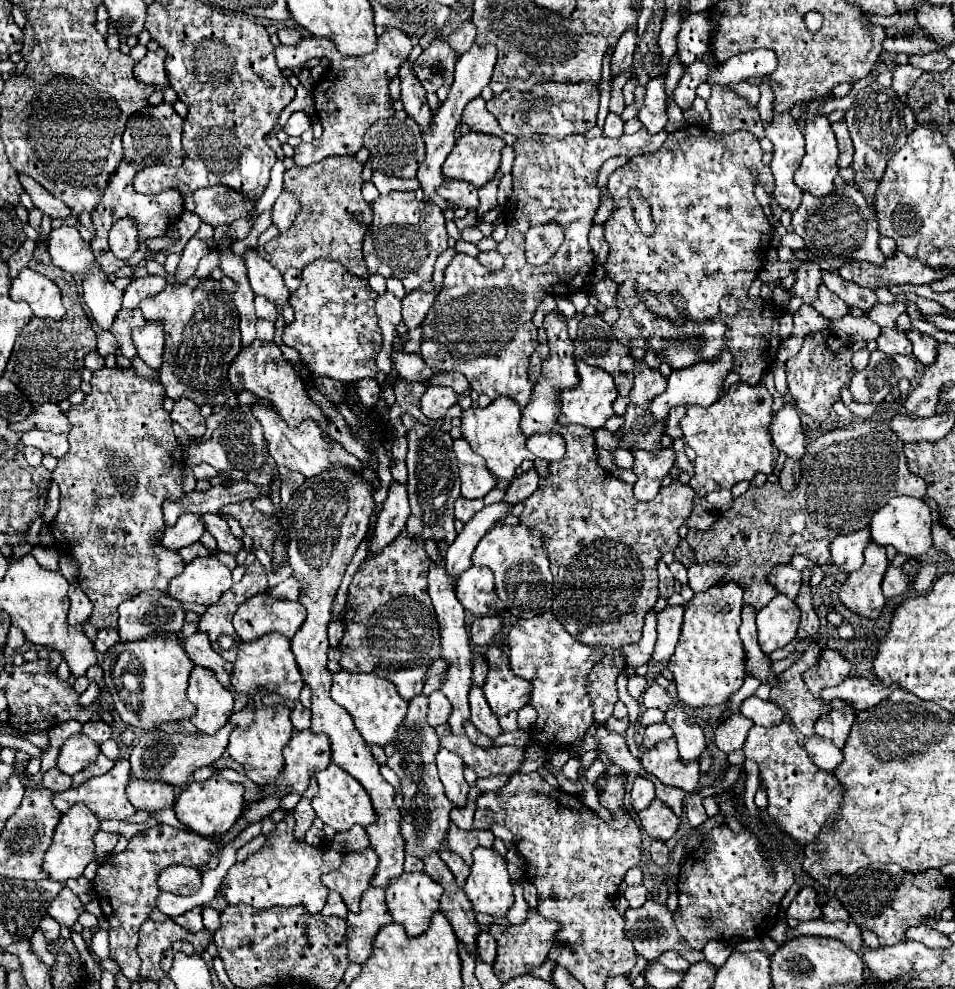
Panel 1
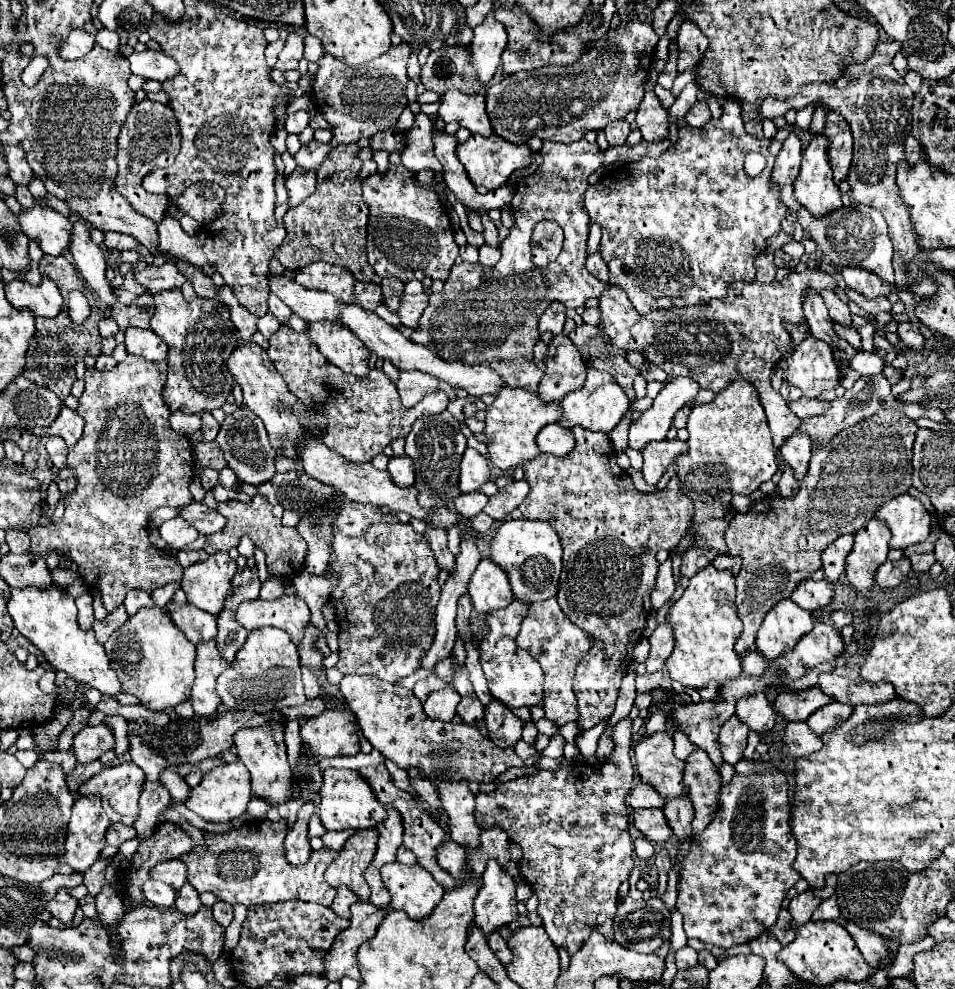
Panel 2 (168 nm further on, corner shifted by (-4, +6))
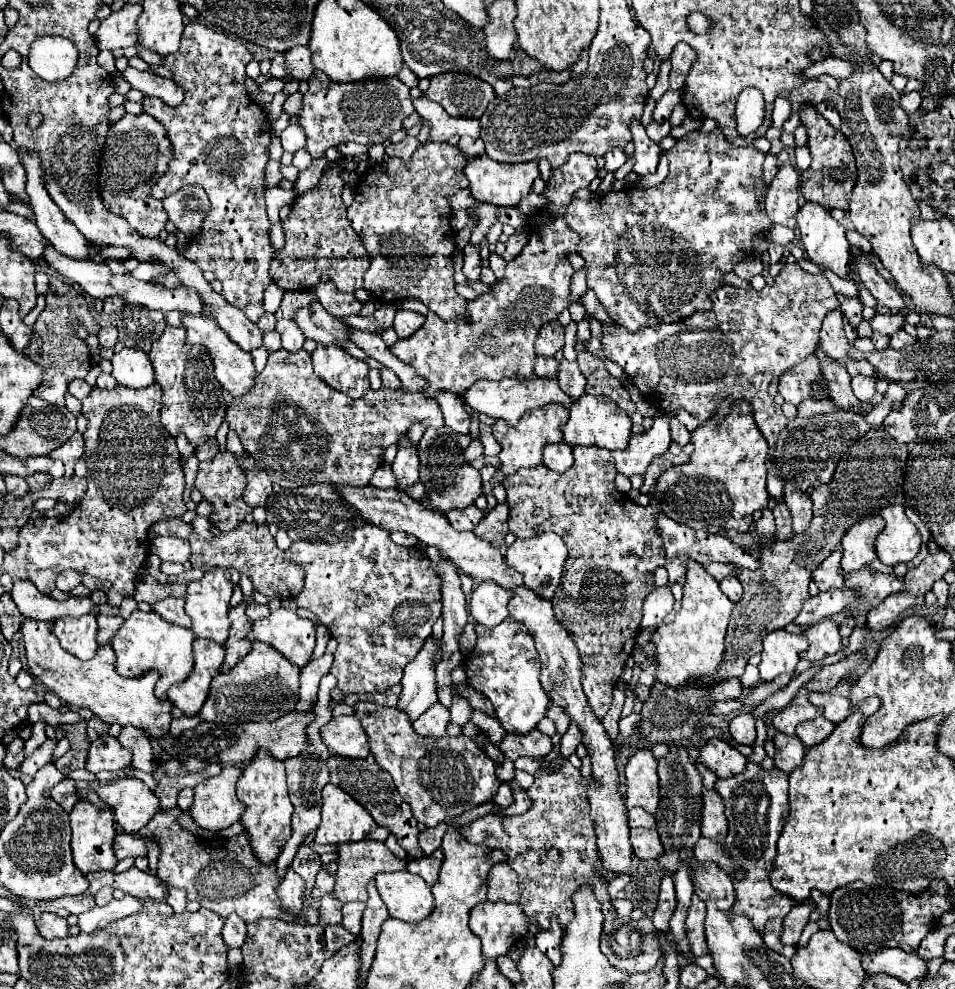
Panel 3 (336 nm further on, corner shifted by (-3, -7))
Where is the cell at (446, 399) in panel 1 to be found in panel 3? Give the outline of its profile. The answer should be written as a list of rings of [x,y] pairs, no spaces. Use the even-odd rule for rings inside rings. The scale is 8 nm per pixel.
[[[303,349],[297,353],[271,353],[265,369],[255,375],[255,387],[251,389],[253,391],[247,391],[245,397],[231,401],[225,421],[239,435],[245,451],[255,459],[255,465],[261,471],[267,471],[269,479],[283,489],[295,489],[307,483],[365,487],[381,465],[387,445],[397,443],[413,423],[423,423],[425,427],[443,427],[443,415],[437,401],[427,399],[421,393],[381,387],[379,391],[367,391],[363,397],[351,399],[349,395],[331,389],[319,377],[315,377],[311,355]]]

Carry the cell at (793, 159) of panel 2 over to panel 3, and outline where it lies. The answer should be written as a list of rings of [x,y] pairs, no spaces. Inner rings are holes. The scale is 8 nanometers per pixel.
[[[785,163],[765,195],[765,213],[771,223],[795,227],[795,211],[799,211],[799,173],[791,163]]]

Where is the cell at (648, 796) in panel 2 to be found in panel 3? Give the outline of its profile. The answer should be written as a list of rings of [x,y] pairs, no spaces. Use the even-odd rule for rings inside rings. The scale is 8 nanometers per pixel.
[[[635,807],[629,811],[629,827],[647,827],[647,829],[655,829],[655,817],[647,811],[643,811],[641,807]]]

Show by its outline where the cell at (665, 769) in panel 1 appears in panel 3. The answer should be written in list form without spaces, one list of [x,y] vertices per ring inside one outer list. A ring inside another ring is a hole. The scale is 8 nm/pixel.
[[[639,749],[629,757],[625,765],[625,807],[643,807],[647,813],[655,813],[659,805],[659,777],[657,759],[649,749]]]

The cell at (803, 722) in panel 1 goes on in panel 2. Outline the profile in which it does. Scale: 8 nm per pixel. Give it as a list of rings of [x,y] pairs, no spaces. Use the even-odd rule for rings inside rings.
[[[812,686],[806,690],[798,690],[798,692],[786,692],[786,690],[778,692],[774,700],[774,708],[792,722],[804,722],[818,708],[830,702],[832,698],[828,698],[818,686]]]

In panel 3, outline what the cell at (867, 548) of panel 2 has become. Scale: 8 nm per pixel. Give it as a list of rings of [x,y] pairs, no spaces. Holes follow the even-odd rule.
[[[875,513],[855,523],[855,527],[847,529],[847,535],[843,535],[841,541],[841,549],[843,549],[841,567],[839,567],[841,575],[849,571],[857,571],[863,565],[869,565],[873,559],[877,559],[875,537],[883,531],[883,527],[885,527],[883,517]]]

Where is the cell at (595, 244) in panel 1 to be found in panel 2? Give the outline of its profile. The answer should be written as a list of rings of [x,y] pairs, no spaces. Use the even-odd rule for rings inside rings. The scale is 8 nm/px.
[[[598,250],[596,254],[592,254],[592,256],[588,256],[588,260],[586,260],[586,268],[588,268],[590,274],[594,274],[596,278],[600,278],[600,280],[608,280],[608,266],[606,266],[606,262],[602,260],[600,250]]]

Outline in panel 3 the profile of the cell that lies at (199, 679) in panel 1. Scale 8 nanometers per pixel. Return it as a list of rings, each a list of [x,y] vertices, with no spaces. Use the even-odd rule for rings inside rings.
[[[195,639],[193,641],[193,657],[195,665],[183,683],[175,683],[171,691],[167,691],[167,697],[173,701],[175,707],[179,707],[185,715],[195,717],[207,699],[209,683],[219,673],[219,667],[225,657],[223,645],[217,645],[209,639]]]

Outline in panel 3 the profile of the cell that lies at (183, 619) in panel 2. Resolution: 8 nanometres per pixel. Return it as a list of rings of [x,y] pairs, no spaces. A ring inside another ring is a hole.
[[[165,597],[153,605],[153,611],[159,613],[165,621],[171,621],[171,623],[177,623],[177,625],[191,629],[191,619],[187,617],[187,613],[183,609],[183,599]]]

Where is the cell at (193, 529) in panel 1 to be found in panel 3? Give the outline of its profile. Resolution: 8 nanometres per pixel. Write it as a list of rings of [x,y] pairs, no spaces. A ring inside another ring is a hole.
[[[157,537],[153,539],[153,549],[161,561],[185,563],[191,555],[189,541],[181,537]]]

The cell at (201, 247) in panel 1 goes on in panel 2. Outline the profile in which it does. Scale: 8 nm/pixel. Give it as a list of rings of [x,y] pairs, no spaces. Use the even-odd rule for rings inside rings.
[[[166,262],[164,266],[146,266],[144,270],[136,272],[136,280],[146,286],[152,294],[158,294],[162,290],[172,290],[184,284],[184,274],[176,270],[176,264]]]

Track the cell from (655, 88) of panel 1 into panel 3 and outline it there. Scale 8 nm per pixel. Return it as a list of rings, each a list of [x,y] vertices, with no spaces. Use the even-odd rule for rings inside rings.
[[[631,121],[631,137],[633,137],[633,145],[635,145],[633,173],[637,173],[639,177],[655,173],[661,149],[655,141],[651,141],[647,137],[645,127],[641,125],[641,121]]]

